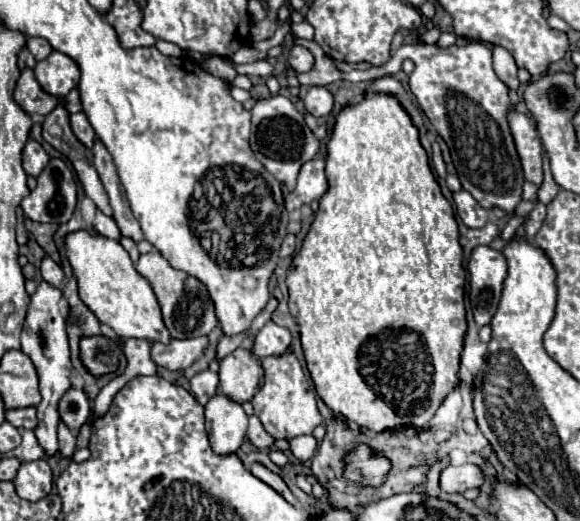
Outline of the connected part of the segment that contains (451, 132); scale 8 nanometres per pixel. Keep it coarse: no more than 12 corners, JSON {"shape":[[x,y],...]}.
{"shape":[[417,43],[409,89],[463,189],[513,213],[525,179],[491,49]]}

